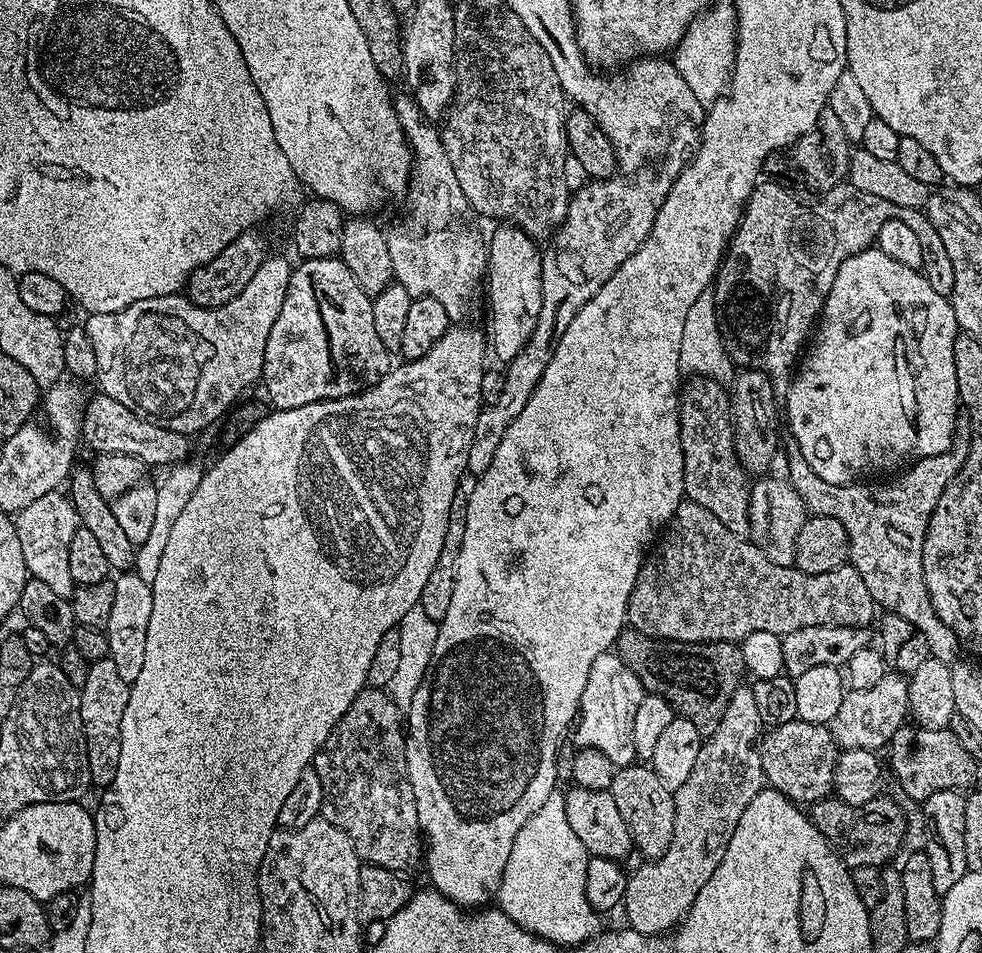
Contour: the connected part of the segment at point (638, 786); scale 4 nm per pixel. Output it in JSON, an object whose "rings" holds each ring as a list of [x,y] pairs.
{"rings":[[[633,762],[627,768],[616,769],[610,791],[622,818],[626,818],[626,826],[632,835],[635,851],[641,852],[645,861],[662,858],[674,834],[673,789],[665,786],[662,778],[658,778],[651,766]]]}

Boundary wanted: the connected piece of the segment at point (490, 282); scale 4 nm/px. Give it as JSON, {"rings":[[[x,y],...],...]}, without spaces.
{"rings":[[[505,223],[505,228],[497,230],[488,240],[488,270],[486,273],[486,292],[488,288],[488,328],[486,340],[490,345],[490,352],[501,362],[513,360],[530,342],[530,334],[534,334],[534,326],[538,322],[538,314],[542,310],[542,252],[537,241],[527,236],[515,224]]]}

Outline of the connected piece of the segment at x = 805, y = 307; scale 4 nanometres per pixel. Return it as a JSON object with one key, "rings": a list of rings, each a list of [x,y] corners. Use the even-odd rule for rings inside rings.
{"rings":[[[847,182],[823,193],[819,197],[821,200],[814,201],[807,208],[783,188],[783,183],[767,183],[757,183],[742,209],[740,222],[732,234],[724,259],[720,261],[720,271],[714,281],[714,299],[716,320],[720,324],[728,359],[741,369],[756,368],[759,372],[765,372],[772,380],[777,397],[787,397],[790,377],[817,327],[824,310],[824,300],[830,294],[830,286],[834,286],[834,278],[838,278],[842,262],[873,247],[878,230],[882,230],[890,218],[896,216],[914,229],[918,242],[922,242],[924,247],[923,271],[930,277],[938,294],[951,297],[954,290],[954,265],[950,263],[950,254],[946,254],[946,246],[942,246],[942,238],[938,238],[938,230],[934,230],[928,220],[927,211],[894,206],[894,202],[886,202],[886,198],[877,198],[875,194],[865,194],[863,190],[858,190],[858,186]]]}

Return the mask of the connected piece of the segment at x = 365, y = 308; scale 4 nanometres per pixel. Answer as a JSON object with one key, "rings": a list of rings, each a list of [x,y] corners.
{"rings":[[[338,258],[326,260],[300,260],[293,267],[292,277],[286,290],[286,302],[282,302],[282,310],[278,313],[278,318],[274,322],[274,327],[270,330],[270,338],[266,338],[266,358],[264,359],[264,374],[262,385],[268,391],[268,400],[272,403],[273,409],[297,408],[298,406],[310,406],[314,402],[323,400],[341,400],[347,396],[354,396],[357,392],[363,392],[366,388],[373,388],[381,378],[393,367],[394,361],[388,348],[382,346],[382,338],[378,338],[378,333],[374,330],[374,314],[372,313],[372,297],[368,296],[354,282],[354,274]]]}

